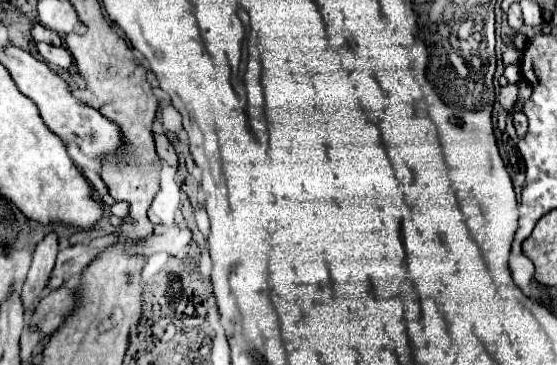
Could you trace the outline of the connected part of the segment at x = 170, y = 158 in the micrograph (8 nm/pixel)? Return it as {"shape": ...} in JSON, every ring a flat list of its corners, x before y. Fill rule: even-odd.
{"shape":[[156,141,156,153,162,161,166,161,168,165,172,167,178,167,178,157,176,157,176,151,174,147,168,143,168,141]]}

